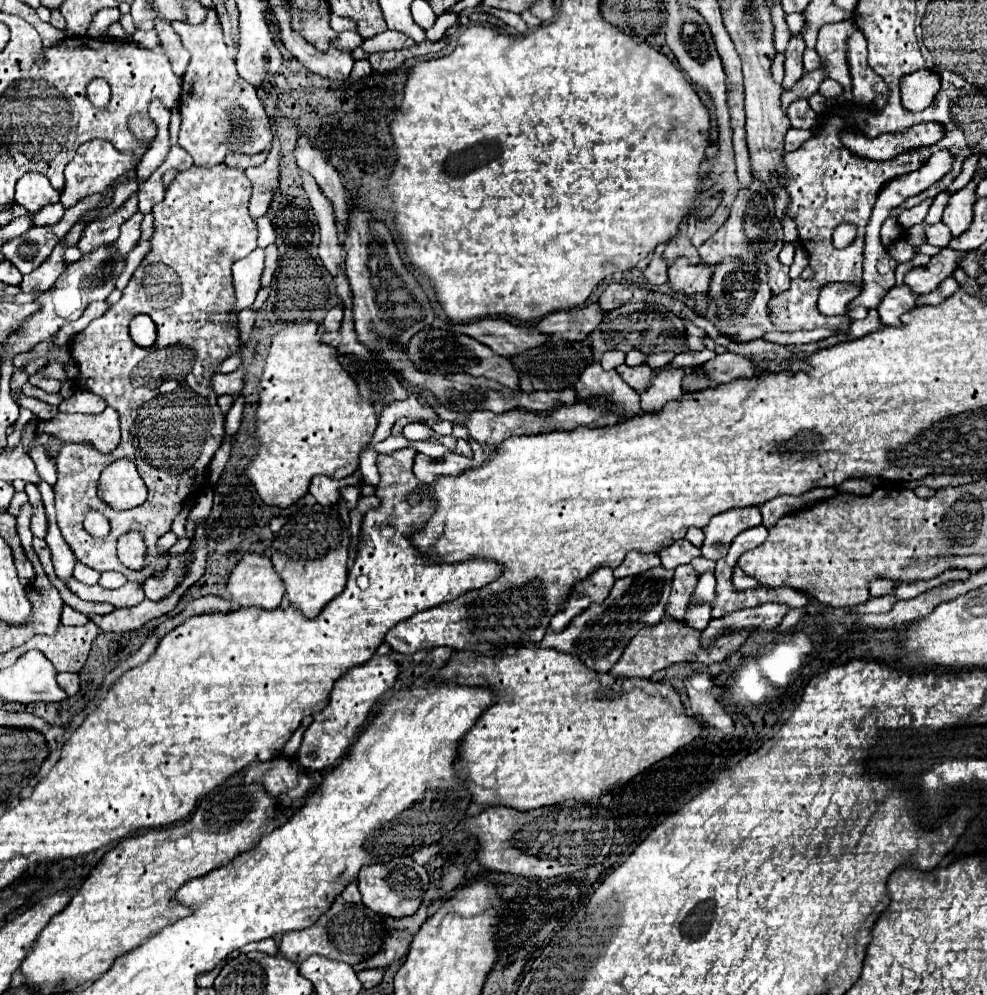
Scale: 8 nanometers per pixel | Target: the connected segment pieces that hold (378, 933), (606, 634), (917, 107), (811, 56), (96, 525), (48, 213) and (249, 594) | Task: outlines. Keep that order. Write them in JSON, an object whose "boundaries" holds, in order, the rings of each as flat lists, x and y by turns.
{"boundaries":[[[334,901,334,905,314,925,302,931,284,933,278,947,280,947,280,953,296,965,306,961,310,955,322,955,326,959,344,961,348,965,358,965,382,949,384,937,386,937,386,929,380,915,376,915,362,903,350,905,350,903]],[[654,567,650,571,618,579,602,603,590,603,590,607,572,619,572,623,562,633,546,633,546,637,538,643,540,647,556,649,562,653,570,653,578,657,586,667,606,673,620,659,628,641,638,633,634,631,634,623,656,625,664,617,664,605,670,595,674,571,664,567]],[[918,70,900,80,902,105,910,112,921,112,935,99,940,90,938,75,928,70]],[[806,49,804,51,804,71,810,73,810,71,816,71,820,69,820,57,814,49]],[[90,509,84,517,84,529,92,535,92,537,106,537,108,535,108,519,100,513,100,511,94,511]],[[54,203,54,205,46,205,42,207,36,217,34,217,34,225,54,225,62,215,64,215,64,205]],[[244,555,228,579,228,597,232,609,262,607,276,609,284,597,284,585,276,575,272,563,264,555]]]}

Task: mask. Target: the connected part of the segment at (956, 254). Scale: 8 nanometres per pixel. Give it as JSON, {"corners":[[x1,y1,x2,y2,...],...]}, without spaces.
{"corners":[[946,247,942,253,934,255,926,267,912,269,904,283,912,289,912,293,922,295,922,293,932,293,938,289,940,281,952,277,952,273,958,269,960,261,966,257,966,251,954,251]]}

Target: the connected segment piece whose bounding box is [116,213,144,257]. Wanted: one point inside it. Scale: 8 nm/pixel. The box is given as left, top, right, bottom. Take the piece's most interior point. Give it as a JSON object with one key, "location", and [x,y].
{"location":[129,232]}

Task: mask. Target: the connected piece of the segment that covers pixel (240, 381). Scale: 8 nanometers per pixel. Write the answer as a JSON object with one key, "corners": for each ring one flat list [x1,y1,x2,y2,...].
{"corners":[[236,369,234,373,228,375,212,375,210,385,216,395,238,395,244,385,244,369]]}

